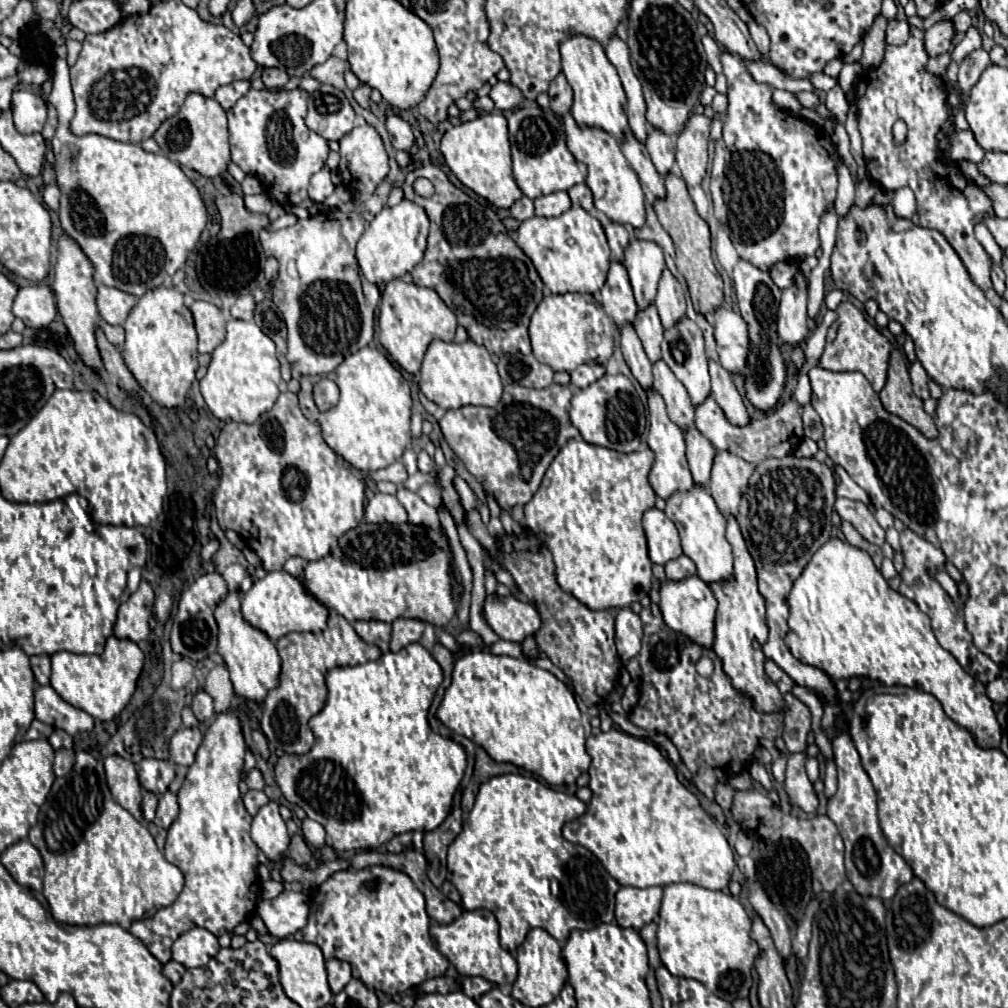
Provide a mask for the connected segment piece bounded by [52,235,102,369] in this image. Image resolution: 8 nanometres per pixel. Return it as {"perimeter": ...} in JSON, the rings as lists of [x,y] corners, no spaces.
{"perimeter":[[[62,235],[58,241],[58,261],[54,267],[54,283],[52,283],[52,289],[56,295],[56,305],[58,305],[58,311],[64,319],[64,325],[68,327],[70,337],[74,339],[76,351],[80,353],[82,361],[86,365],[98,369],[102,365],[102,361],[100,361],[100,353],[96,349],[94,331],[100,321],[100,315],[98,315],[96,301],[94,301],[96,287],[92,281],[92,273],[94,273],[94,269],[92,269],[92,263],[88,261],[88,257],[80,251],[80,247],[68,235]]]}

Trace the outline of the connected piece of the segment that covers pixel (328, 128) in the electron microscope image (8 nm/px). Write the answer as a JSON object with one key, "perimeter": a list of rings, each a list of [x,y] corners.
{"perimeter":[[[322,85],[310,93],[306,125],[328,141],[340,141],[354,129],[354,109],[340,89]]]}

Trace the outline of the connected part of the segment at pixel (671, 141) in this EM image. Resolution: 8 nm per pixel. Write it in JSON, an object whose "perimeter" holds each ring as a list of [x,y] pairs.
{"perimeter":[[[650,127],[648,129],[646,149],[648,149],[650,157],[652,157],[654,167],[658,169],[658,173],[662,177],[672,173],[674,163],[676,163],[676,137],[670,137],[670,135]]]}

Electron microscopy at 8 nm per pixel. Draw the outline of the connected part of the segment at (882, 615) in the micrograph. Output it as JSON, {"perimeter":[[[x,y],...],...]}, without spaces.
{"perimeter":[[[832,537],[814,553],[796,579],[788,595],[788,605],[790,633],[786,643],[802,663],[822,669],[834,681],[868,677],[888,687],[902,685],[932,693],[942,703],[944,713],[966,729],[982,749],[1000,747],[1000,725],[986,687],[972,679],[940,647],[928,615],[916,603],[888,587],[866,551]]]}

